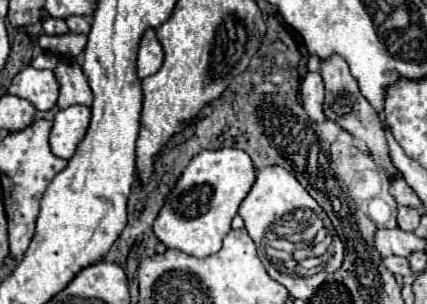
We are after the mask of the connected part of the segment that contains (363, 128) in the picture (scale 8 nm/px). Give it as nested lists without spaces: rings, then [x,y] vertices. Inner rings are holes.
[[[333,55],[333,57],[325,59],[325,61],[321,61],[321,75],[323,75],[323,81],[325,81],[325,107],[323,107],[325,117],[329,121],[335,121],[343,131],[347,131],[349,135],[353,135],[355,139],[363,141],[367,145],[367,149],[375,153],[377,163],[379,165],[389,165],[391,171],[393,171],[393,175],[397,175],[397,171],[393,169],[393,165],[387,161],[389,159],[387,139],[385,139],[381,123],[379,123],[379,117],[377,117],[375,109],[369,105],[369,101],[361,95],[361,91],[357,87],[357,81],[349,73],[347,63],[339,55]]]

